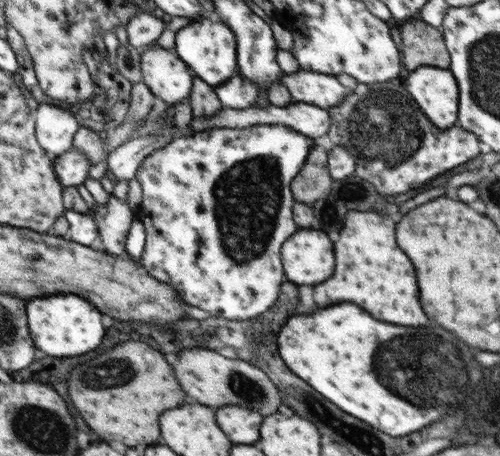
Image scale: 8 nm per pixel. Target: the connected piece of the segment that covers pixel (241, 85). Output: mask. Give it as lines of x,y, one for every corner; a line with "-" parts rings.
239,73
232,74
228,81
214,88
223,107
246,109
258,98
258,87

